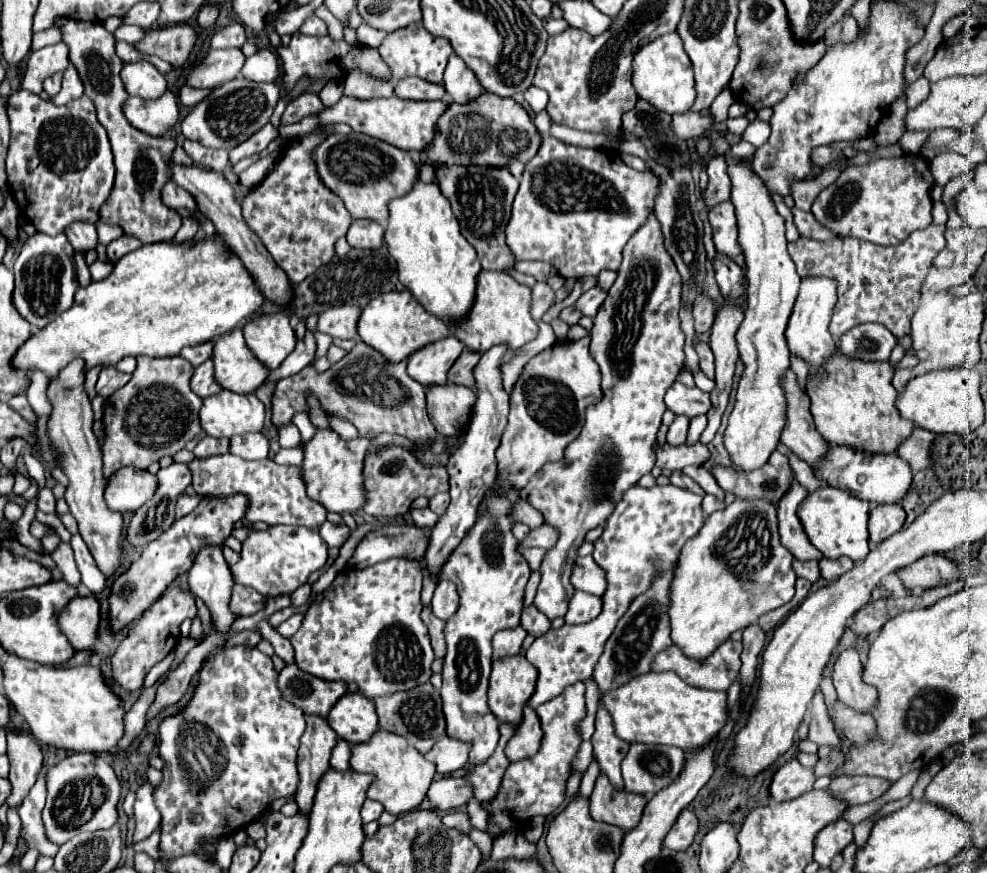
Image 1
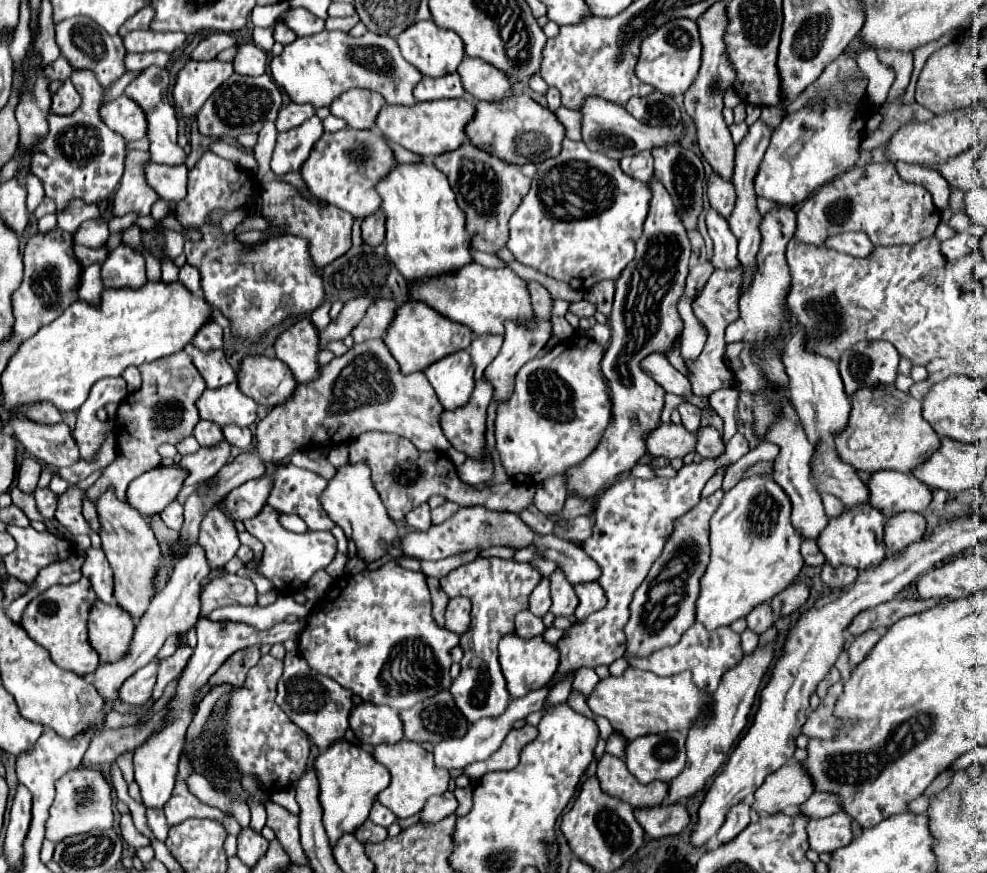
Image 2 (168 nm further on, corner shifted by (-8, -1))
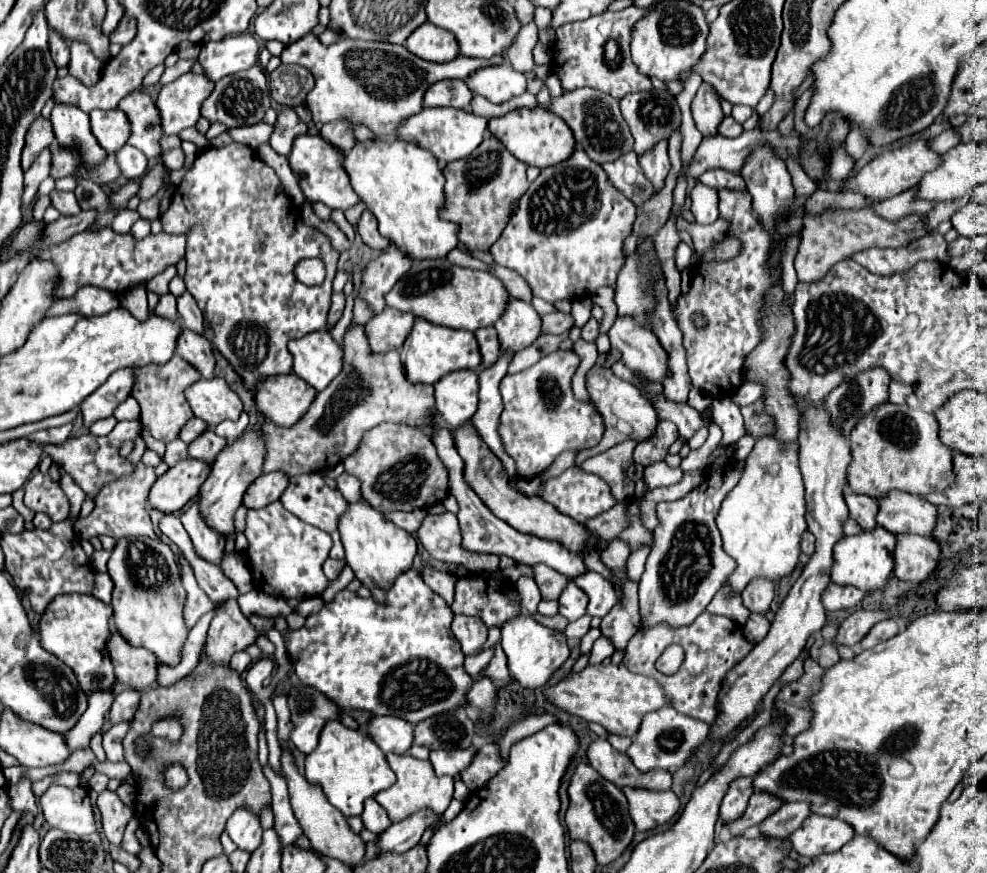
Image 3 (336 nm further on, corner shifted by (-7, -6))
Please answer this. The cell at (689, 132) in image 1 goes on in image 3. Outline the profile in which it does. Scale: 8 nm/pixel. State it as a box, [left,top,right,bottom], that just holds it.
[550,88,634,164]

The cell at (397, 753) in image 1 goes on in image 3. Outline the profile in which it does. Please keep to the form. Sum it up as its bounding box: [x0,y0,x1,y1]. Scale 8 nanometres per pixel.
[374,754,454,822]

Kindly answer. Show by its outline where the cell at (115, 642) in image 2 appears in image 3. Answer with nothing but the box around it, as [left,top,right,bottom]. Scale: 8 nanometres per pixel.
[108,632,160,692]

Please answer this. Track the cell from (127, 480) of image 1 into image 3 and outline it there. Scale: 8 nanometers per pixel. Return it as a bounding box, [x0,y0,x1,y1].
[148,458,210,514]

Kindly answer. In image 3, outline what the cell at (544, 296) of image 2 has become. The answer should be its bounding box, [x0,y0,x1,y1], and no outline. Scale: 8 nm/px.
[490,264,532,302]

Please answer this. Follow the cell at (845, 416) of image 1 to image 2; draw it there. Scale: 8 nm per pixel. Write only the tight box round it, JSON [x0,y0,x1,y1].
[835,385,939,473]

